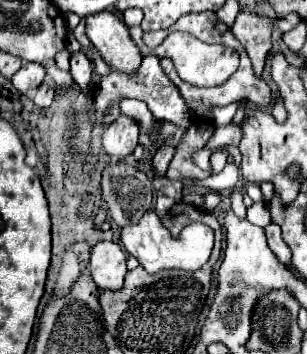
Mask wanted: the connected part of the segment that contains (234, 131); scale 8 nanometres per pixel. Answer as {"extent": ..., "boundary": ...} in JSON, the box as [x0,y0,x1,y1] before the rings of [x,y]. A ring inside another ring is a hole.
{"extent":[206,121,242,149],"boundary":[[[212,121],[214,133],[206,143],[206,149],[220,149],[224,145],[238,145],[240,135],[242,135],[242,125],[240,123],[228,123],[228,125],[216,125]]]}

